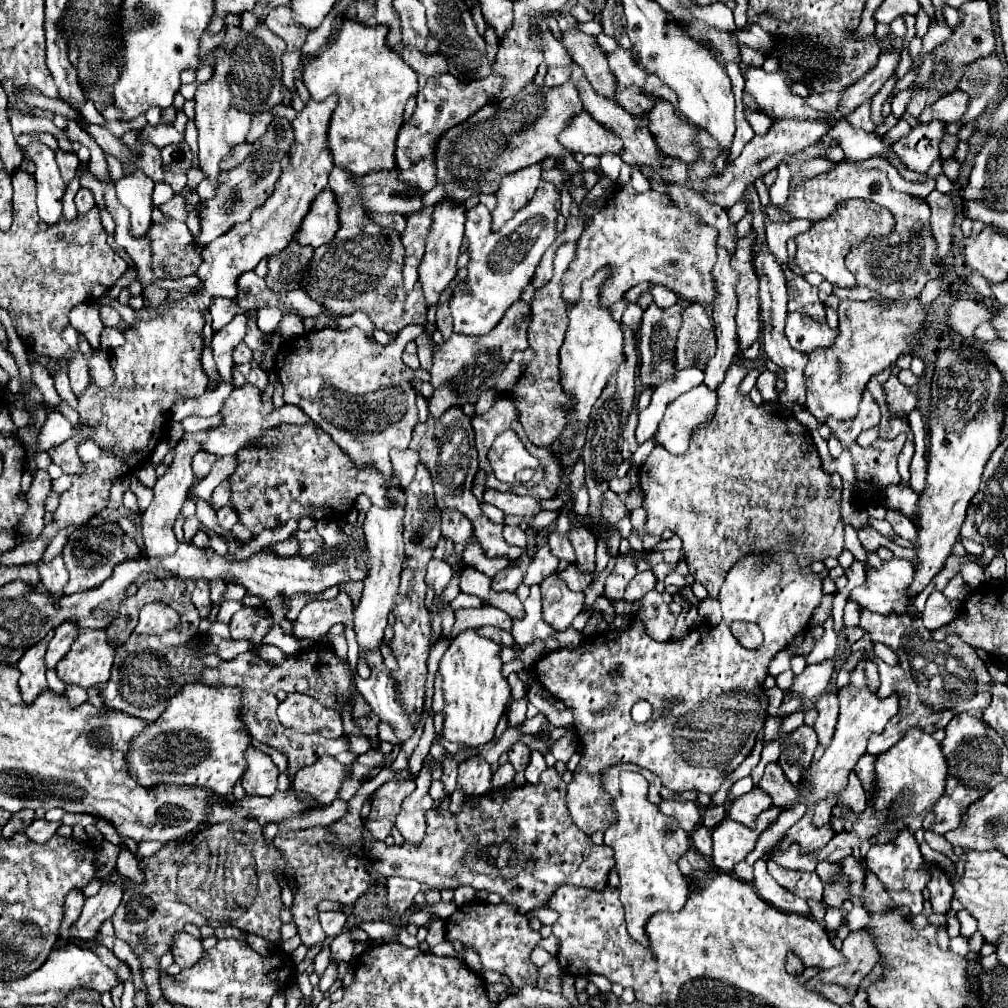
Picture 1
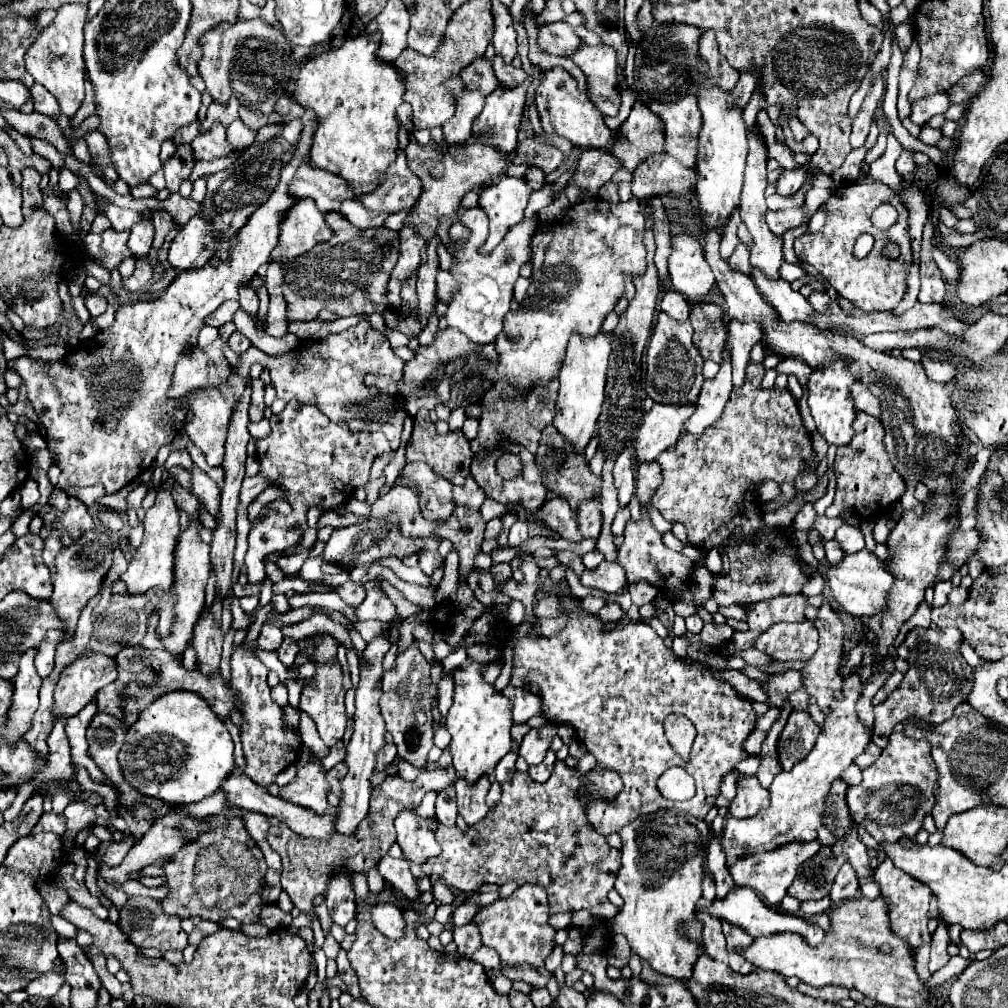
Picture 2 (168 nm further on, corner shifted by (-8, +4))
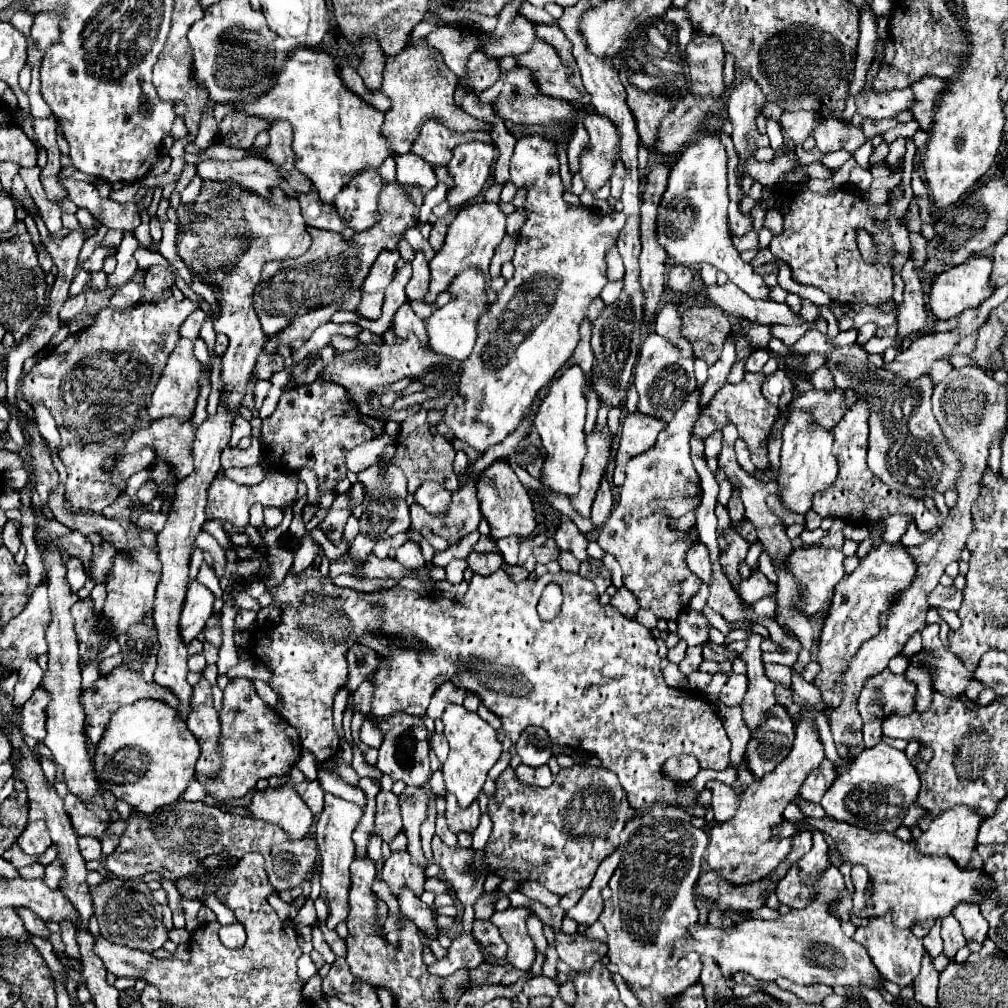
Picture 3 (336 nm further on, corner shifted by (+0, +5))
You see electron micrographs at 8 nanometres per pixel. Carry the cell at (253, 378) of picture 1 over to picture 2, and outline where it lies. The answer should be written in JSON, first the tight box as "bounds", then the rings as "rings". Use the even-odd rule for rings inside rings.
{"bounds":[250,378,264,422],"rings":[[[252,378],[252,404],[250,422],[260,422],[264,416],[264,384],[260,378]]]}

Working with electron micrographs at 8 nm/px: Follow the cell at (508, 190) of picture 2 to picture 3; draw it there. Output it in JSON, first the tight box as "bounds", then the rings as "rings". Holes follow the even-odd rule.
{"bounds":[426,203,506,303],"rings":[[[474,203],[474,205],[464,205],[460,209],[450,211],[450,229],[446,235],[446,243],[440,253],[430,261],[430,291],[426,295],[426,303],[434,303],[436,295],[440,291],[446,291],[452,279],[468,269],[468,267],[478,267],[484,273],[488,273],[490,259],[494,257],[494,249],[500,245],[500,241],[506,235],[506,215],[502,213],[498,203]]]}

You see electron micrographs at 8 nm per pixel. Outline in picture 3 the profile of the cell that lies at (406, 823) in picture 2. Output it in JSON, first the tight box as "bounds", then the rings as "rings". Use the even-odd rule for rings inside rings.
{"bounds":[382,849,424,895],"rings":[[[408,849],[392,851],[388,861],[382,867],[382,879],[388,883],[394,895],[400,895],[402,887],[410,887],[416,895],[424,891],[424,867],[412,863]]]}

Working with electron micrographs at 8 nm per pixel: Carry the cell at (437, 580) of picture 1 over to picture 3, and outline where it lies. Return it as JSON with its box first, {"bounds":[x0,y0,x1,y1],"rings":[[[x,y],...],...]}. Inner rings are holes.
{"bounds":[396,541,426,569],"rings":[[[408,541],[402,547],[398,547],[396,549],[396,561],[400,561],[406,567],[412,567],[412,569],[420,569],[426,565],[426,561],[422,557],[422,549],[416,541]]]}

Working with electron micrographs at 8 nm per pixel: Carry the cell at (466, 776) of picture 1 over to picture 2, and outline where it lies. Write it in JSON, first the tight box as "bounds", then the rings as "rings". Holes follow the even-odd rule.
{"bounds":[456,778,490,826],"rings":[[[480,778],[476,786],[464,786],[464,782],[456,782],[458,814],[464,818],[468,826],[474,826],[488,814],[488,806],[484,802],[488,790],[490,790],[488,778]]]}

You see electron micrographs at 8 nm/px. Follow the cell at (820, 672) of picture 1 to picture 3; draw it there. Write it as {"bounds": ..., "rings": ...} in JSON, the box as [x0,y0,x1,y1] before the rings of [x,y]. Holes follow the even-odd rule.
{"bounds":[720,675,748,707],"rings":[[[730,675],[726,685],[720,691],[720,701],[730,707],[742,705],[746,691],[748,691],[748,677],[746,675]]]}

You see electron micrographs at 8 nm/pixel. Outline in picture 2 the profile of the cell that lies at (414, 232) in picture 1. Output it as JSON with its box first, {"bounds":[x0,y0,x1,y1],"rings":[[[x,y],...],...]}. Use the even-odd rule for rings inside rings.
{"bounds":[386,228,424,310],"rings":[[[408,228],[400,230],[398,240],[400,240],[400,254],[398,254],[398,262],[390,274],[388,290],[386,290],[390,310],[400,308],[402,282],[420,266],[420,248],[424,246],[424,240],[418,234],[414,234],[414,230],[408,230]]]}

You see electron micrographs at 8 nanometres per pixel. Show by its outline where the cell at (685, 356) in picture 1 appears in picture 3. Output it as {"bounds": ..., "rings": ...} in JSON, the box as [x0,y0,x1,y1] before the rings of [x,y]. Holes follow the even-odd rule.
{"bounds":[682,305,732,365],"rings":[[[690,305],[682,311],[682,333],[694,349],[694,357],[712,365],[732,331],[728,317],[714,305]]]}

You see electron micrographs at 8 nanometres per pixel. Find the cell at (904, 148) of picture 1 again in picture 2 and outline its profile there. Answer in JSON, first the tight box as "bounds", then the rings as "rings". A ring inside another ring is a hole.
{"bounds":[896,150,916,178],"rings":[[[906,150],[906,152],[902,152],[902,154],[900,154],[900,158],[896,160],[896,172],[898,172],[898,176],[906,178],[906,176],[908,176],[908,174],[912,174],[912,170],[916,168],[912,154],[914,154],[912,150]]]}

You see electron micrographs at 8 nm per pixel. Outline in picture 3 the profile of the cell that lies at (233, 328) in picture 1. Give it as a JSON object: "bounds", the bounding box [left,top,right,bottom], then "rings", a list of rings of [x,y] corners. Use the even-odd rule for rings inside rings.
{"bounds":[148,339,200,419],"rings":[[[180,339],[176,349],[170,353],[168,363],[162,371],[162,377],[152,393],[152,403],[148,407],[150,419],[162,419],[168,415],[174,415],[178,419],[188,419],[194,413],[196,407],[196,397],[198,397],[198,379],[200,379],[200,361],[192,353],[192,341],[190,339]]]}

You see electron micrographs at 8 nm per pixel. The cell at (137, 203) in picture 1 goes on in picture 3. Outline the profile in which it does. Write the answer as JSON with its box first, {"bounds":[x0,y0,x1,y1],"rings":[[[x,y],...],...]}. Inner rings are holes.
{"bounds":[108,233,138,287],"rings":[[[124,233],[122,243],[116,253],[118,265],[116,265],[114,273],[108,277],[108,287],[120,287],[134,277],[134,273],[138,271],[138,263],[134,259],[136,249],[138,249],[138,239],[134,237],[134,233]]]}

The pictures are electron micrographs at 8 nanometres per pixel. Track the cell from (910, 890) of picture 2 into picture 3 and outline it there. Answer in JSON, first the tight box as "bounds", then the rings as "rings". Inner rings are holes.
{"bounds":[854,912,924,987],"rings":[[[891,912],[886,913],[884,917],[872,917],[866,927],[858,927],[856,933],[854,933],[854,939],[866,947],[868,955],[872,957],[874,965],[878,967],[880,975],[886,981],[892,981],[900,987],[912,985],[914,977],[920,971],[920,961],[922,961],[922,955],[924,955],[922,941],[920,939],[882,939],[882,937],[914,937],[914,933],[910,929],[898,929],[892,923]]]}

